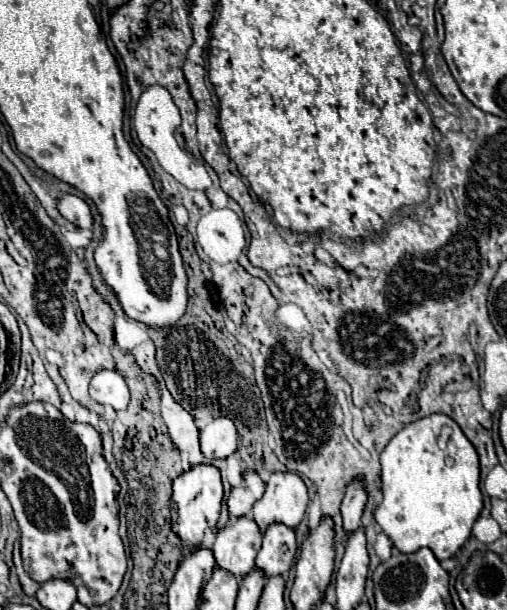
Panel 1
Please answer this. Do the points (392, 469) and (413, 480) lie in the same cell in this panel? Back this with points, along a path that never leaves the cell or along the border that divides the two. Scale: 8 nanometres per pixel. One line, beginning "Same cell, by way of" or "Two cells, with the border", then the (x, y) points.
Same cell, by way of (402, 476)

